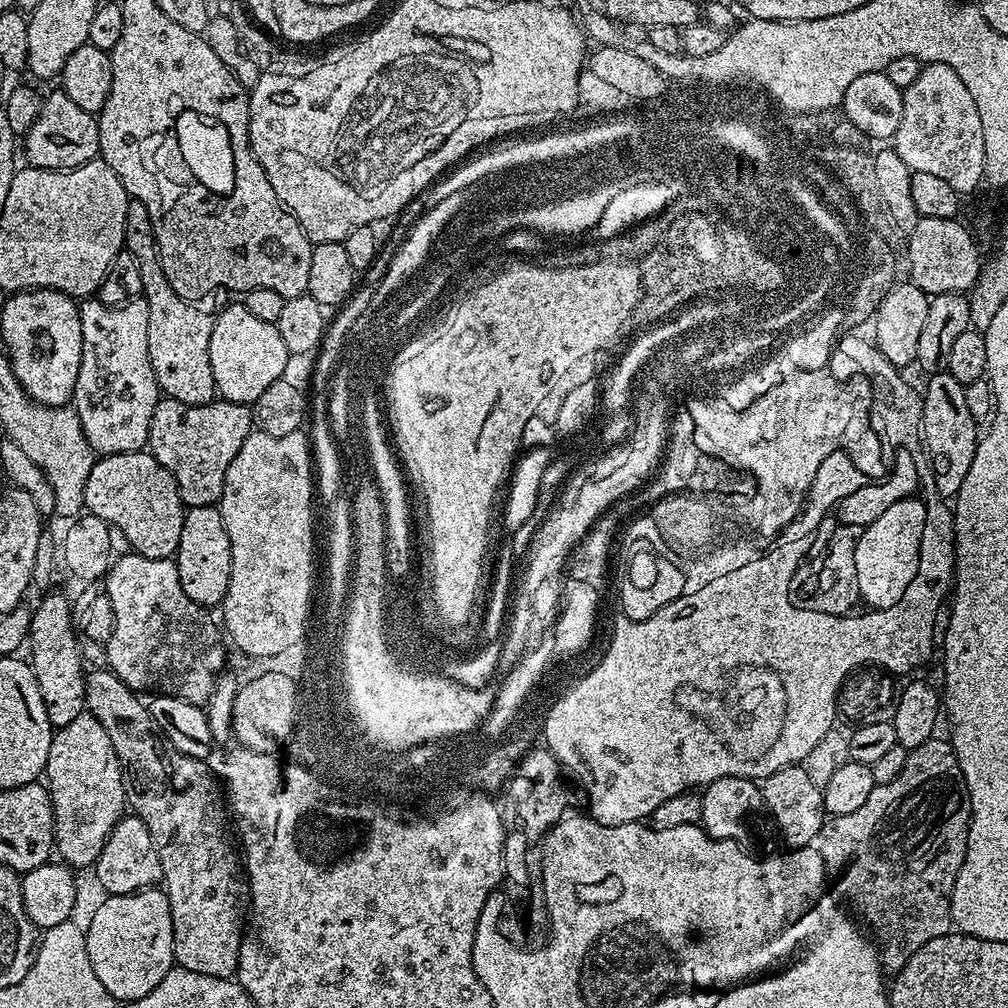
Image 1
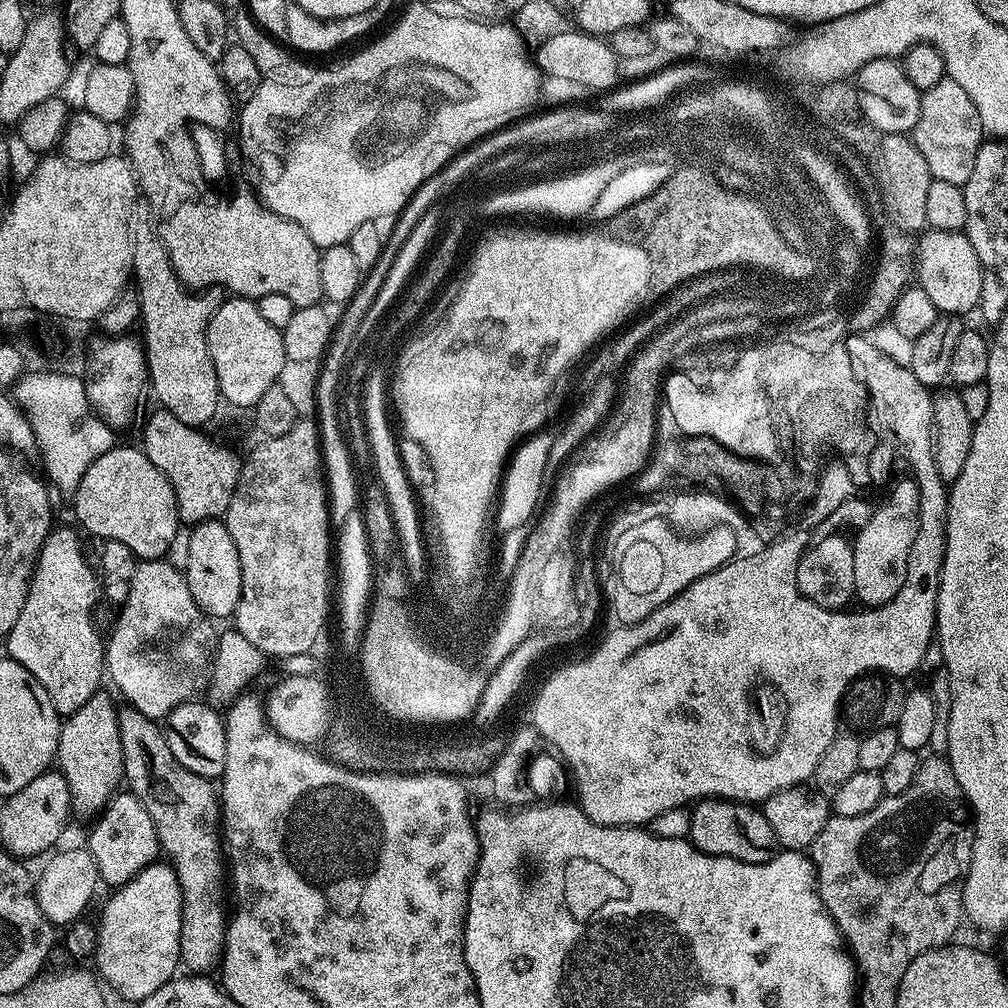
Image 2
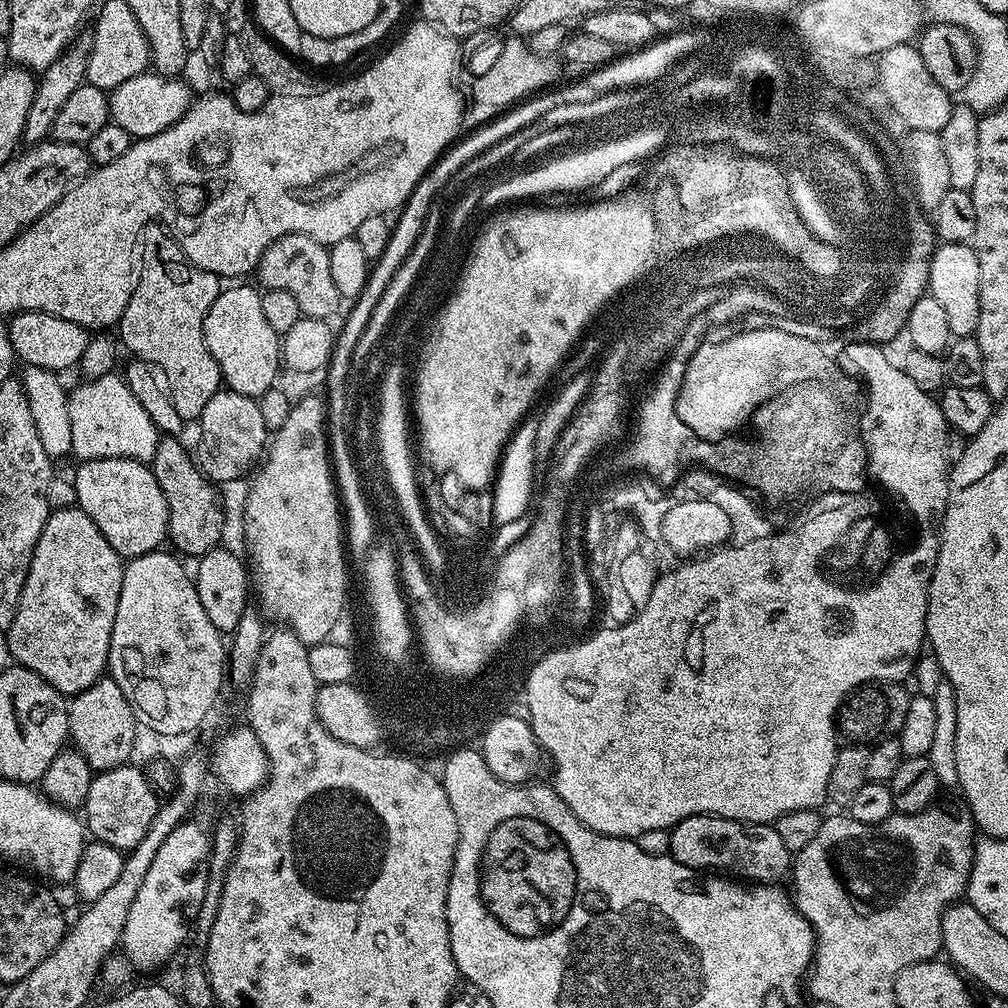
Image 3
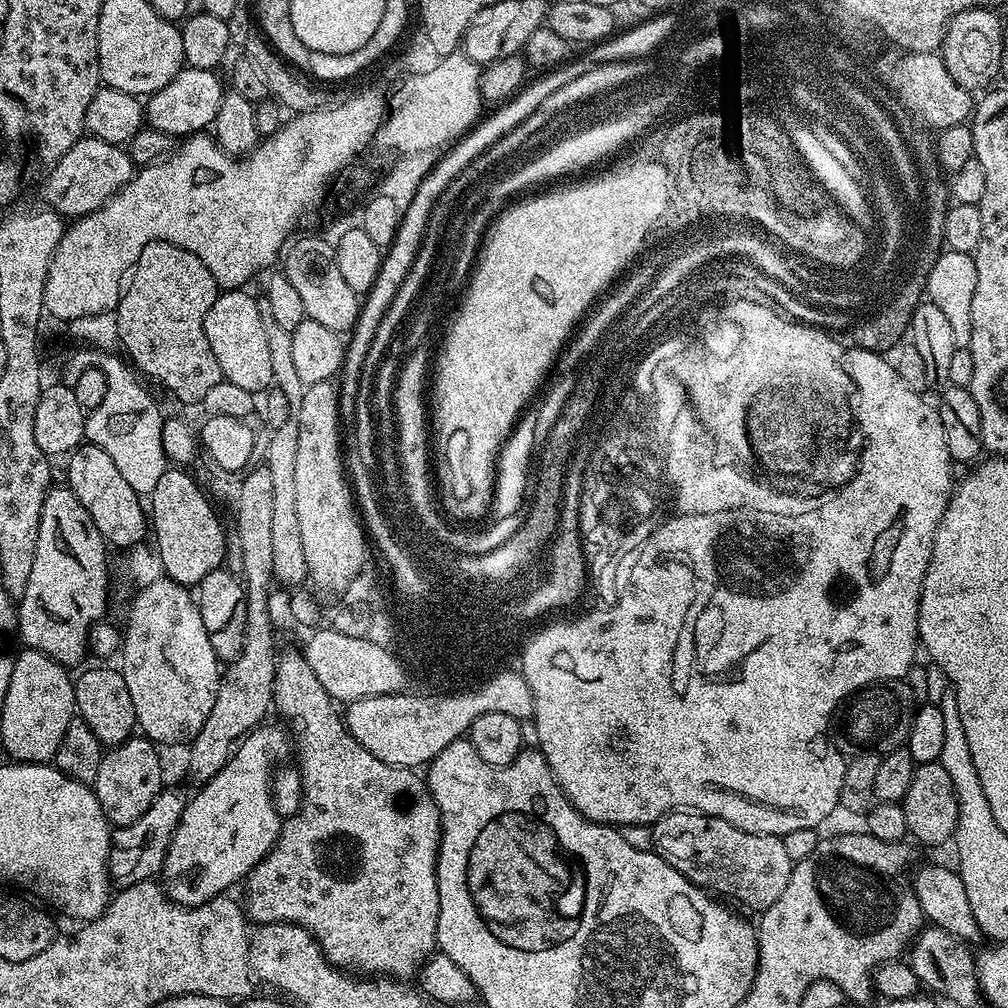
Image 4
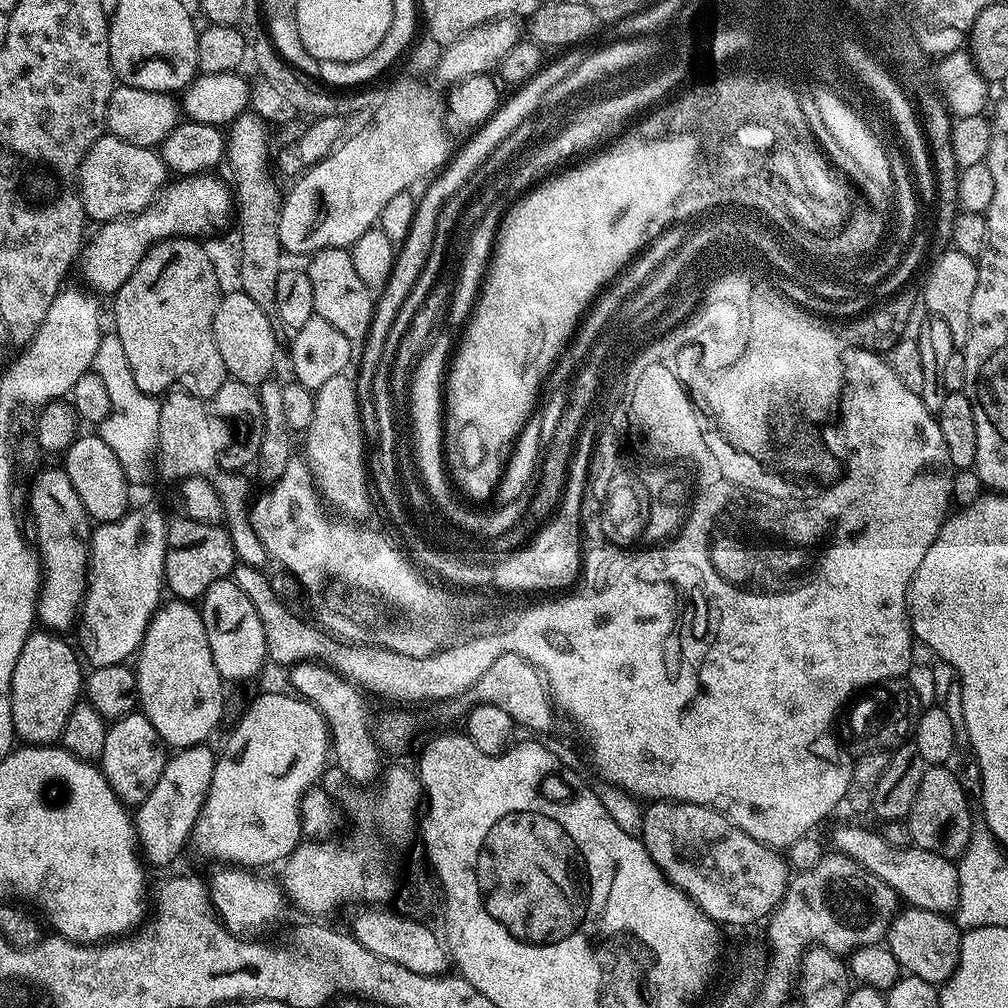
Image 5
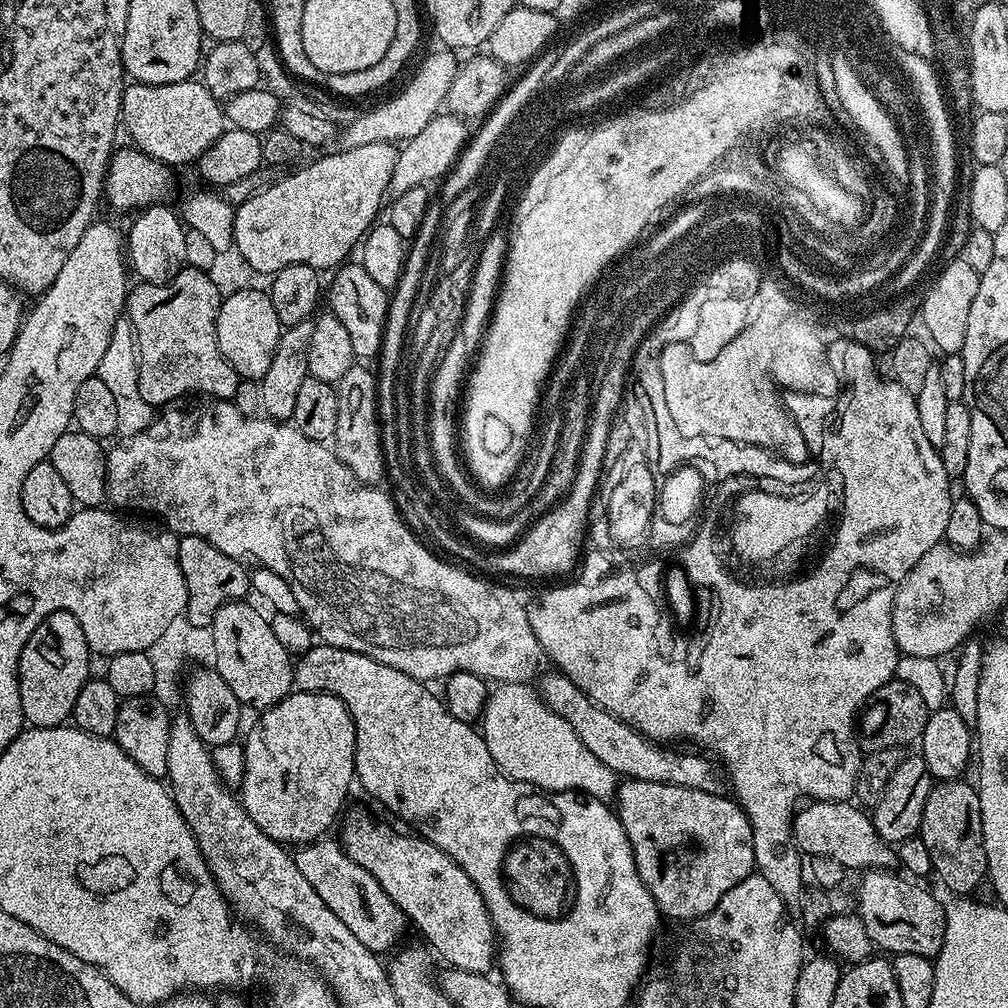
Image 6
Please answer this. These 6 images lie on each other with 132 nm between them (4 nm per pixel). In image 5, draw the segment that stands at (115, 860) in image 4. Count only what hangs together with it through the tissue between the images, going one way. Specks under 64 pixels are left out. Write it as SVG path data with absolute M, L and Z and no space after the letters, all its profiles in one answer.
M207 743L196 744L169 755L162 778L158 778L158 786L154 786L154 790L150 790L148 797L135 809L134 823L139 843L145 853L148 851L152 855L156 864L174 863L183 854L188 840L190 844L193 839L196 819L206 802L216 766L217 753L208 747Z

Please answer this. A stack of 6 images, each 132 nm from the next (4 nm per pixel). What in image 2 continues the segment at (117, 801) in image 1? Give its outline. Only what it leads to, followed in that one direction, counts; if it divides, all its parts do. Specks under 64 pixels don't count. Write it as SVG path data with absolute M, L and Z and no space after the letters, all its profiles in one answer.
M107 690L95 692L60 725L55 763L68 780L75 811L96 814L107 805L124 780L124 755L120 737L121 713Z

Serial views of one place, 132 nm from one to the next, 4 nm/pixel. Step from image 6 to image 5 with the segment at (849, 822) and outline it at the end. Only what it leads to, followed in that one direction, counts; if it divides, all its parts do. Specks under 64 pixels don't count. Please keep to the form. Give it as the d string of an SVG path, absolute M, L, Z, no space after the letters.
M860 824L838 825L832 832L832 844L839 855L858 862L858 866L866 869L871 876L886 882L886 886L893 888L905 905L945 914L955 913L958 906L958 870L953 861L915 846L895 848L877 829L875 832Z

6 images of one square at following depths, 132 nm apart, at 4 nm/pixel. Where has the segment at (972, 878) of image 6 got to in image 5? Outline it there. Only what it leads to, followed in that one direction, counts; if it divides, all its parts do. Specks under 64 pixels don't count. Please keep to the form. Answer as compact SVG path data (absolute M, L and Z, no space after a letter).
M948 766L925 767L922 786L918 786L918 798L914 798L914 806L910 806L906 823L915 847L930 850L942 858L955 861L968 849L974 825L968 796L964 793L959 778L950 769Z

